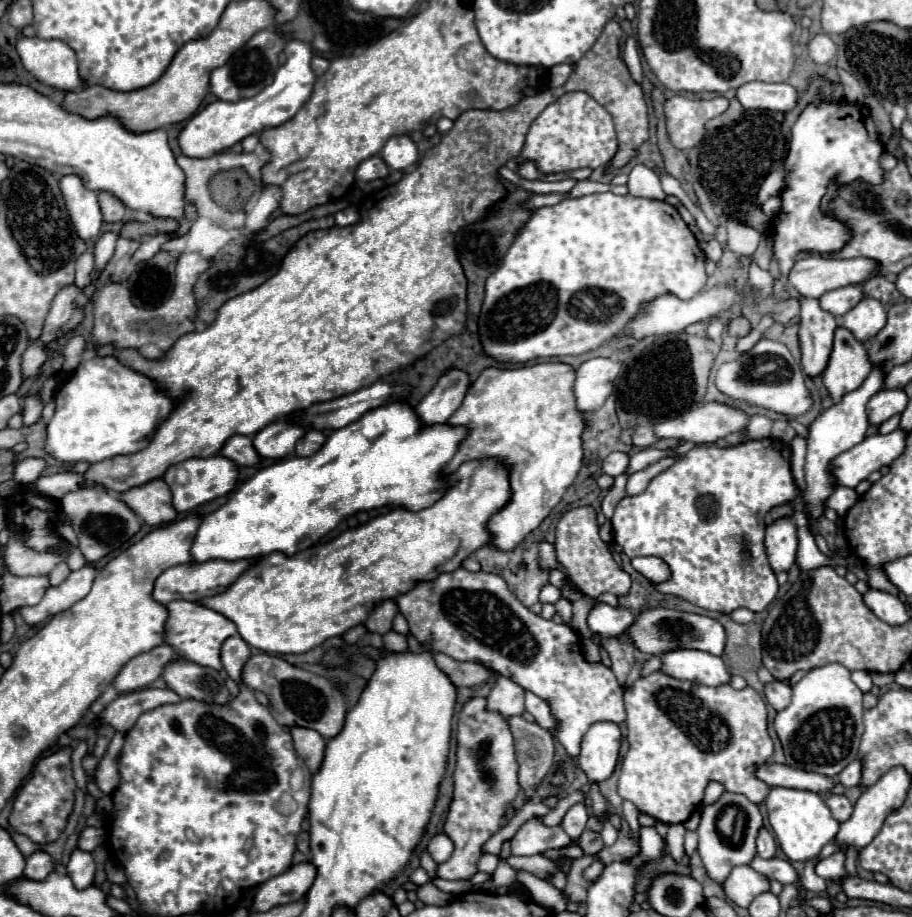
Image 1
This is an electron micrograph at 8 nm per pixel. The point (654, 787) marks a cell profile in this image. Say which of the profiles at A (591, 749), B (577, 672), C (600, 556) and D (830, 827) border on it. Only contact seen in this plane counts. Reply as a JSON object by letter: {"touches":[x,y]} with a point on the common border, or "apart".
{"A":{"touches":[619,761]},"B":{"touches":[624,706]},"C":"apart","D":{"touches":[766,796]}}

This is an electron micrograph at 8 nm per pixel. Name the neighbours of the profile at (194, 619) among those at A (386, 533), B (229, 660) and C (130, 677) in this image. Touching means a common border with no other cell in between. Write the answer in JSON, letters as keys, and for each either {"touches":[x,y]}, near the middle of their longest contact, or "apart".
{"A":{"touches":[220,614]},"B":{"touches":[220,650]},"C":{"touches":[174,649]}}

